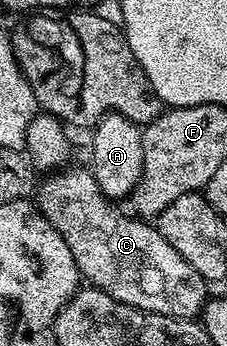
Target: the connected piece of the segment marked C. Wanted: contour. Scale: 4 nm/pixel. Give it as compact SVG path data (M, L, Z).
M66 169L64 172L61 172L66 172L66 174L61 174L58 178L51 179L50 182L42 188L41 198L39 197L39 210L45 215L49 223L61 233L63 240L67 240L67 248L71 248L71 256L75 256L75 264L77 265L77 270L81 273L82 279L84 279L90 287L97 287L98 290L102 290L108 294L108 296L114 297L115 300L122 301L123 304L133 305L137 309L166 314L169 317L196 319L207 306L207 297L205 298L207 283L205 278L201 276L187 260L183 260L183 256L179 256L179 252L175 252L175 248L171 248L171 244L167 244L165 237L157 231L156 225L150 224L148 221L142 220L136 216L121 213L120 209L102 194L99 184L93 179L92 173L90 173L88 169L68 170L69 169Z

